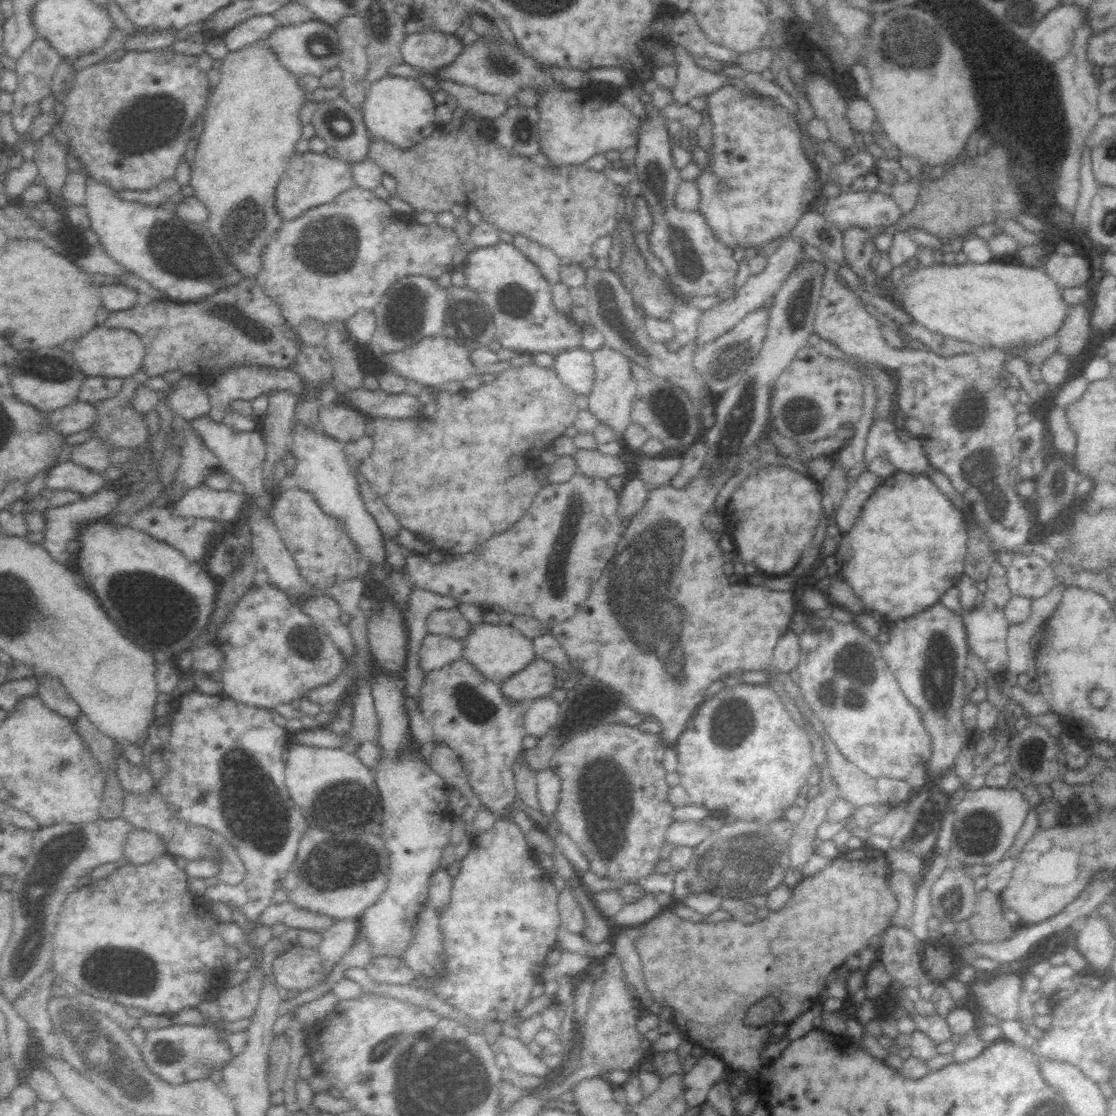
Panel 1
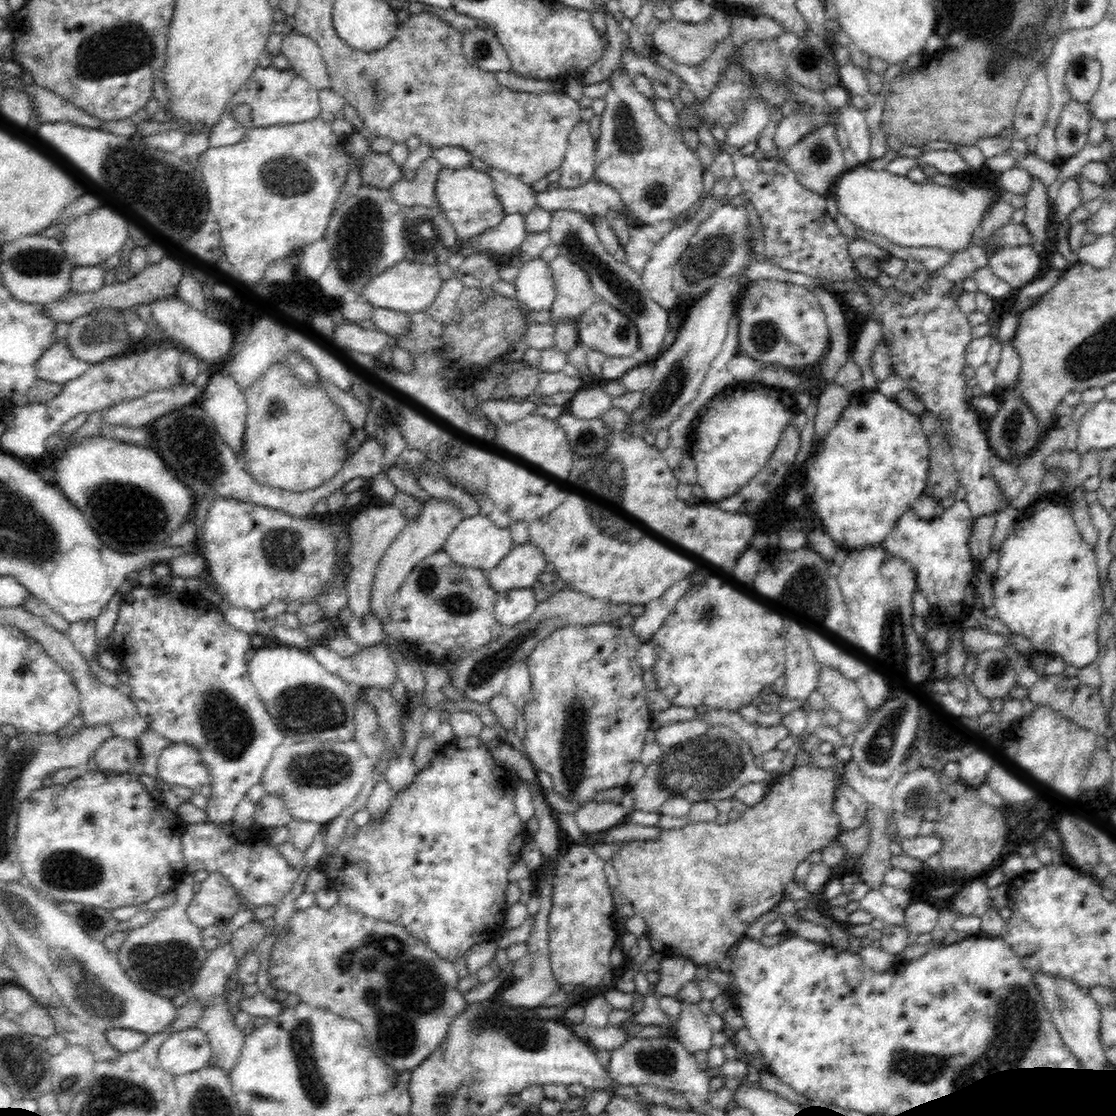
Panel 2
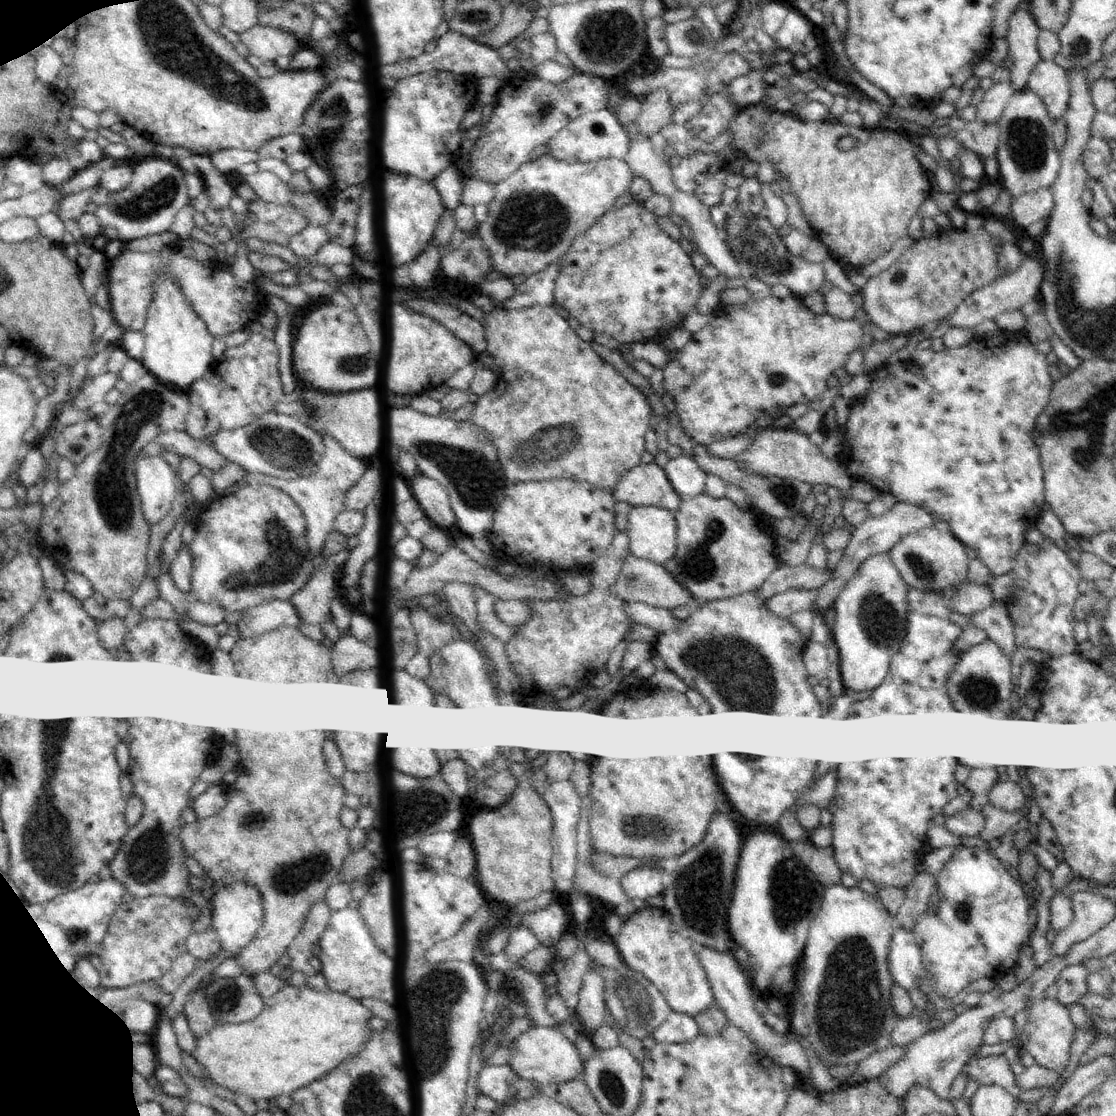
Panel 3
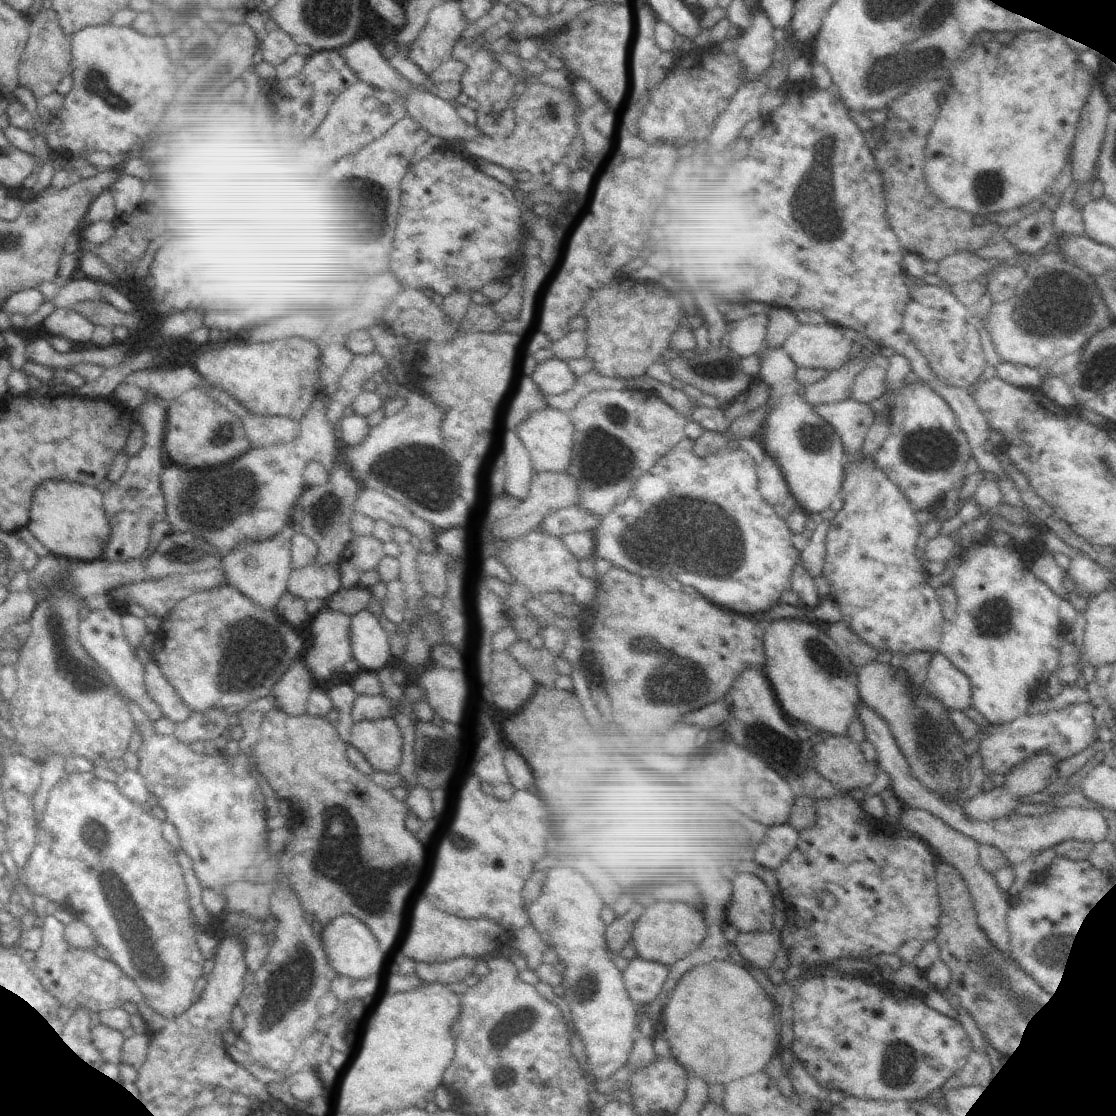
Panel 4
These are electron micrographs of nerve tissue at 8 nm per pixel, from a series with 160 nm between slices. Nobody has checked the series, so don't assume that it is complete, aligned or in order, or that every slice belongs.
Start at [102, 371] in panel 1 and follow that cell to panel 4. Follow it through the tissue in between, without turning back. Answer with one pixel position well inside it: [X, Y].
[667, 930]

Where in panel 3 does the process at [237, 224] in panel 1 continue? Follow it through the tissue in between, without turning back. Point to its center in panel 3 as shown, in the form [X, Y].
[303, 1034]

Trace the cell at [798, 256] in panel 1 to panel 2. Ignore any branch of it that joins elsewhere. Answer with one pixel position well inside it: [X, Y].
[658, 271]

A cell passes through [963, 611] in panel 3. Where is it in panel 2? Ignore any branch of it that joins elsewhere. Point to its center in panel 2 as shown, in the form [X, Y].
[271, 812]

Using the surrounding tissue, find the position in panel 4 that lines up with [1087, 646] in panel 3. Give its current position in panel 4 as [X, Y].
[1005, 370]

